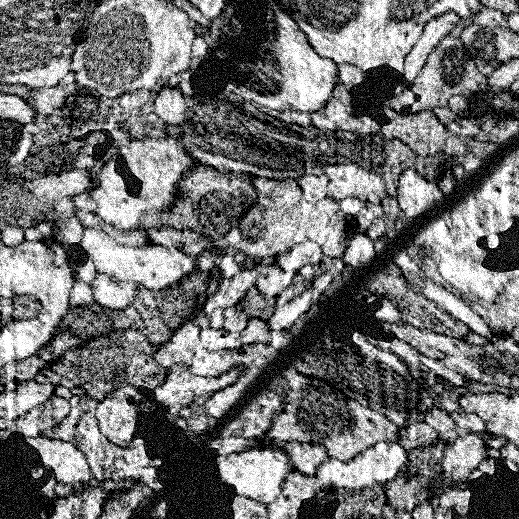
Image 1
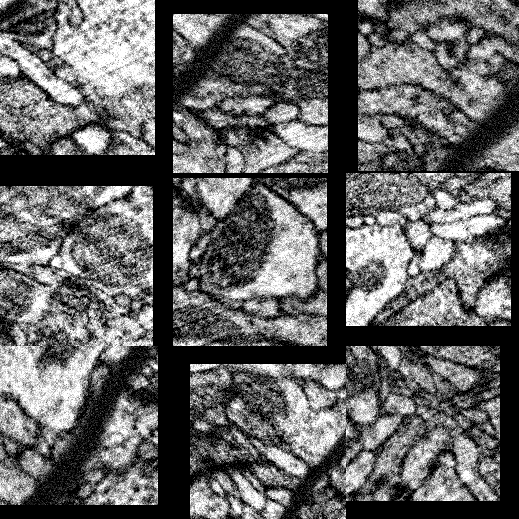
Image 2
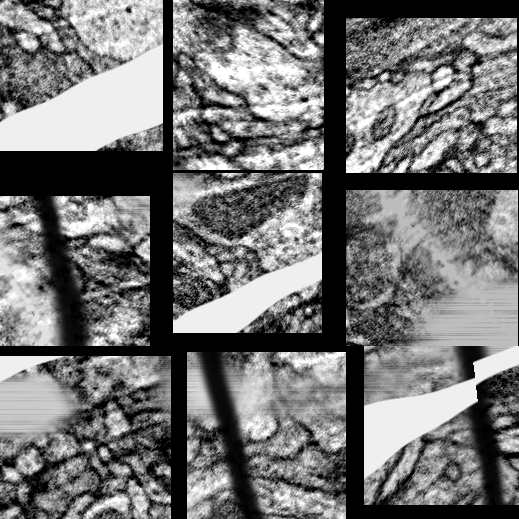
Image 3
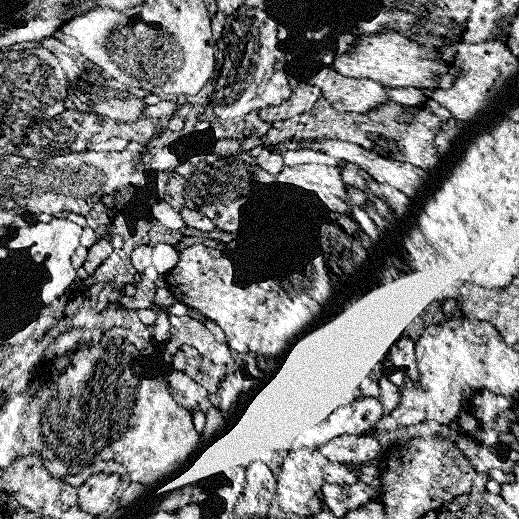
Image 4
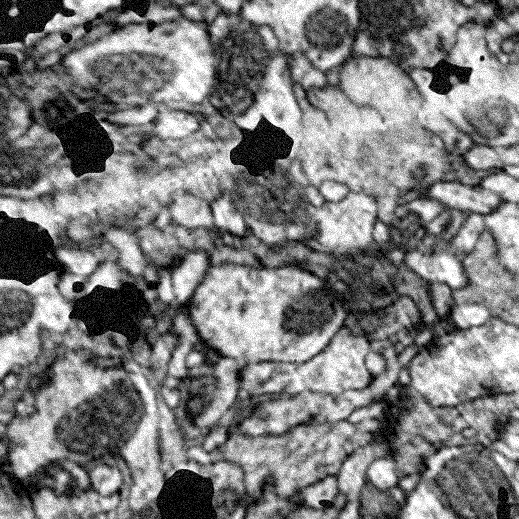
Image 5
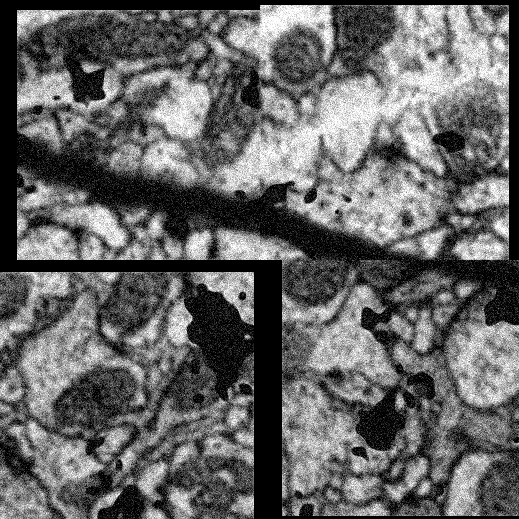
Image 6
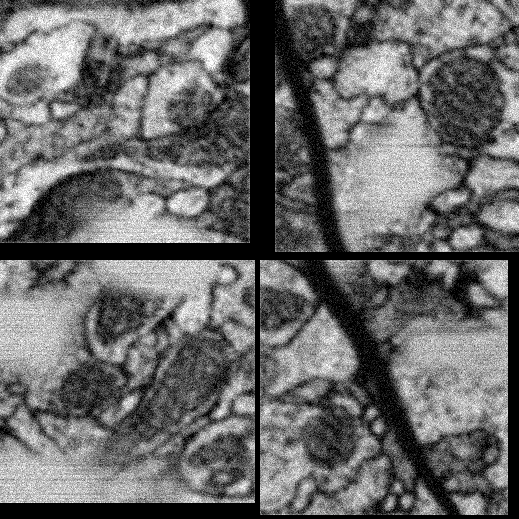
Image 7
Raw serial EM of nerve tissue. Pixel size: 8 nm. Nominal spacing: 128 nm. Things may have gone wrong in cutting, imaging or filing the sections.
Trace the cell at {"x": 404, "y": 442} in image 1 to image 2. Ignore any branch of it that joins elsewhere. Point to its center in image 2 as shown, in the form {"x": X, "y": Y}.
{"x": 374, "y": 436}

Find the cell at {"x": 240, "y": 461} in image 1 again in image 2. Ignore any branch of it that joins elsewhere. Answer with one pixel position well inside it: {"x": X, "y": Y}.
{"x": 236, "y": 160}

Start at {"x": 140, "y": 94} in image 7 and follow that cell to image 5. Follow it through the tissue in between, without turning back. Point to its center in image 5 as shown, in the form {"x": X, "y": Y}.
{"x": 142, "y": 115}

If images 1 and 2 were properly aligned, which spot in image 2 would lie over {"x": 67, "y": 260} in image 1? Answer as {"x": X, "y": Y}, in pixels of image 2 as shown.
{"x": 408, "y": 230}

